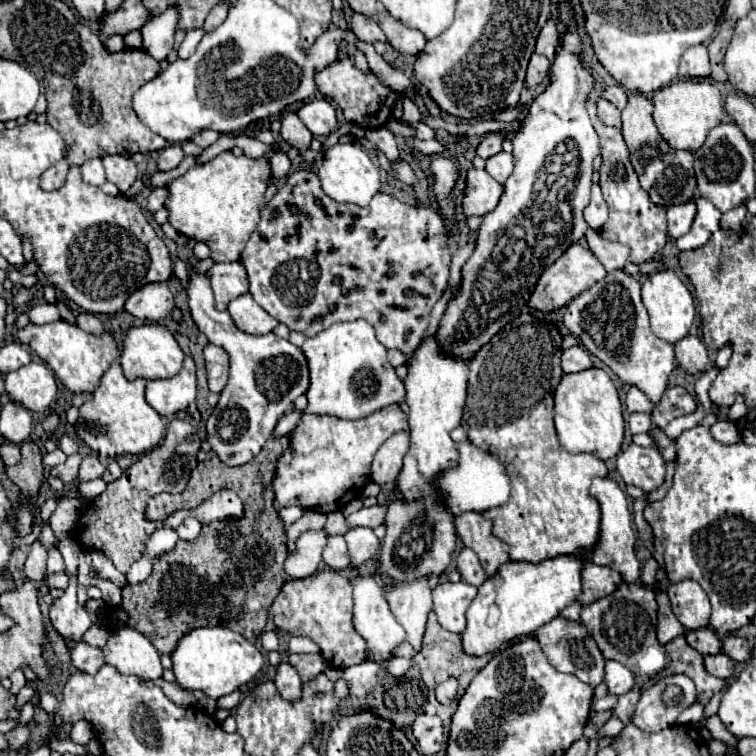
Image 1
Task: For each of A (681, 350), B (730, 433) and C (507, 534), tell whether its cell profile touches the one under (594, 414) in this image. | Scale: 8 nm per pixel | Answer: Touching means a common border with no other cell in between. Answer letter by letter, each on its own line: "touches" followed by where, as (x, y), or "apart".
A: apart
B: apart
C: touches (556, 430)

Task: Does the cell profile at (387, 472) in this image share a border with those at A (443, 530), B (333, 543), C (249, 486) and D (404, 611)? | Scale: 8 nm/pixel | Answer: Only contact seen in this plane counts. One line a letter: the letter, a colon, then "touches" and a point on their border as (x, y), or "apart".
A: touches (405, 455)
B: apart
C: apart
D: apart

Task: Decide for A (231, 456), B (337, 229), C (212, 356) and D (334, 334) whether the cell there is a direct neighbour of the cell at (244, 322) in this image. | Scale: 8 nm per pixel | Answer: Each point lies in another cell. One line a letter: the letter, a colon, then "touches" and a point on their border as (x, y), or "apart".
A: touches (244, 331)
B: touches (262, 308)
C: apart
D: apart

